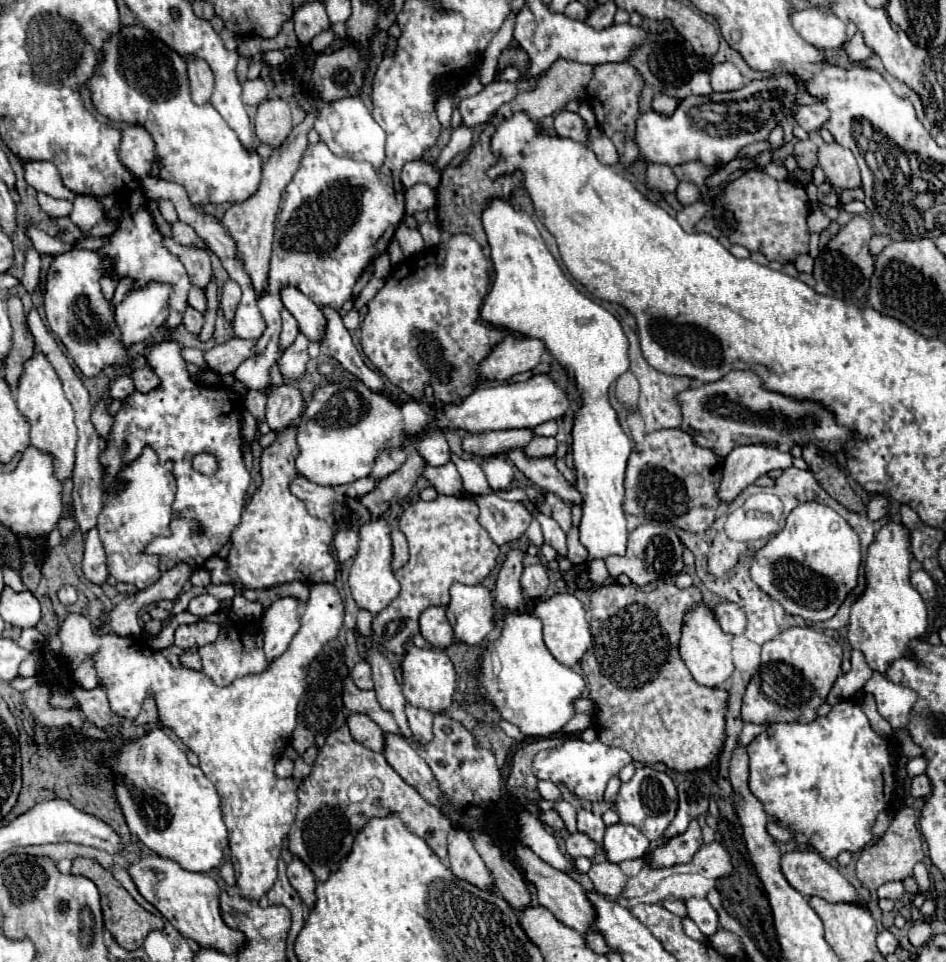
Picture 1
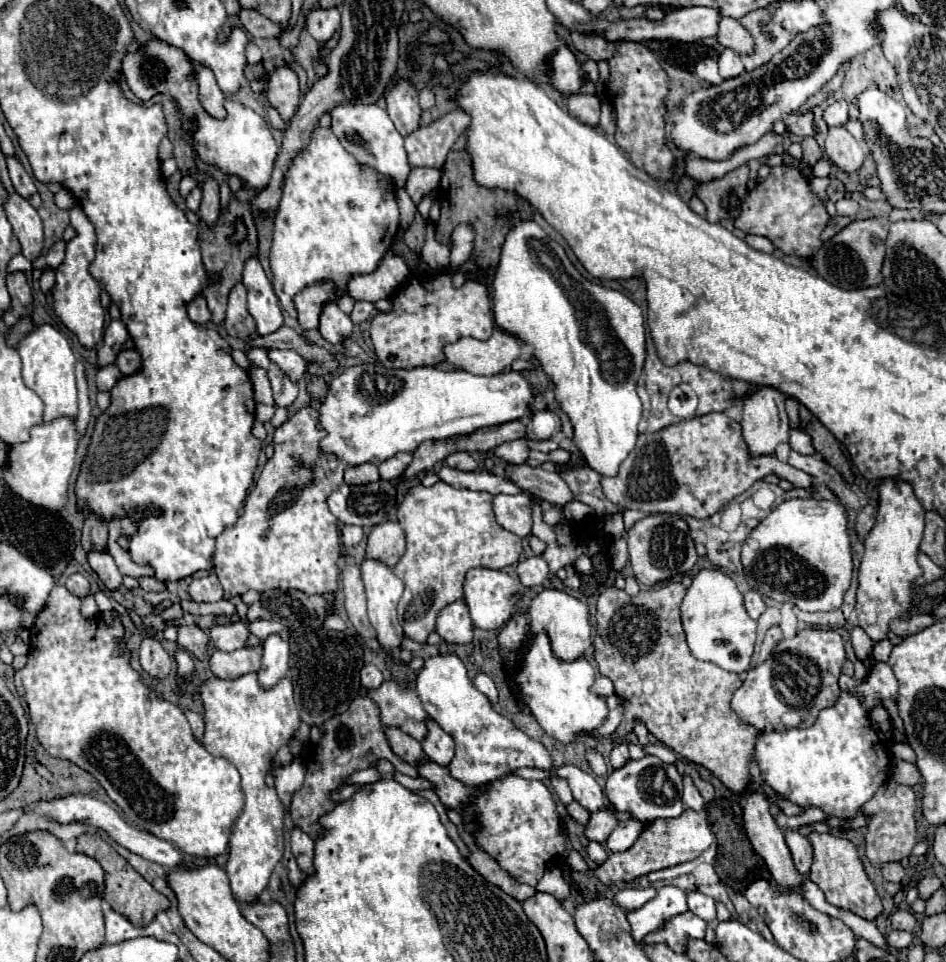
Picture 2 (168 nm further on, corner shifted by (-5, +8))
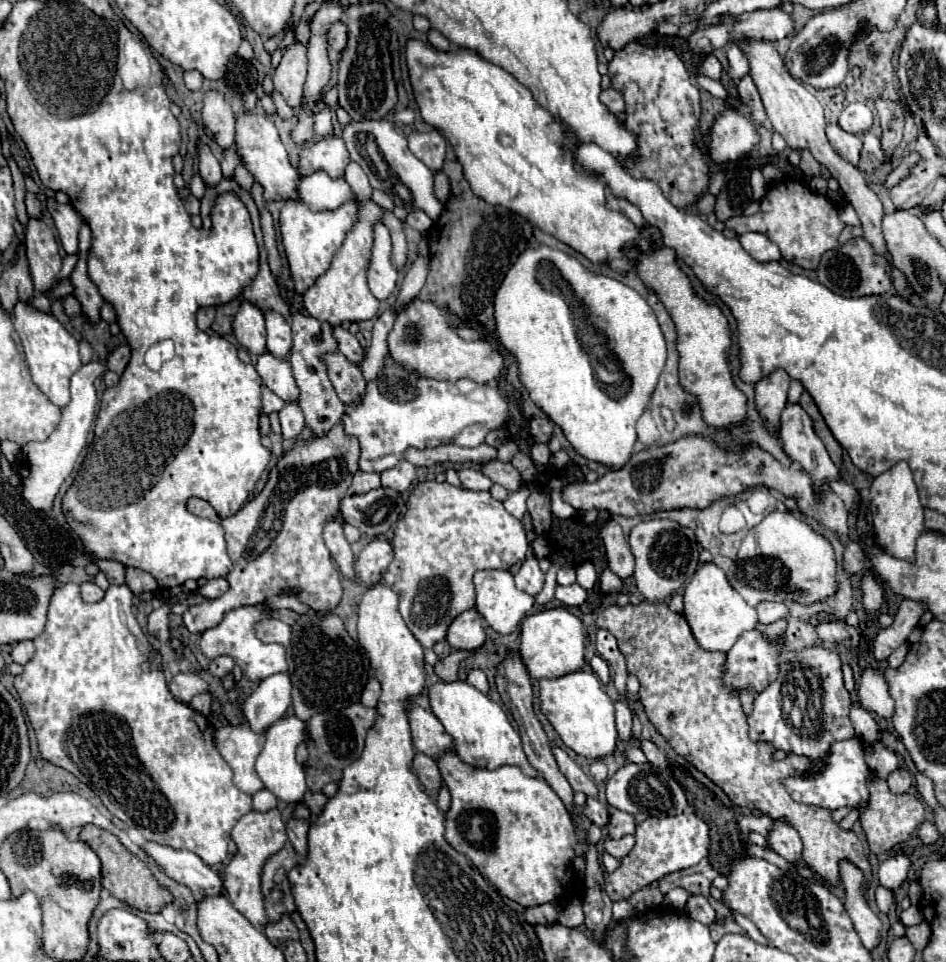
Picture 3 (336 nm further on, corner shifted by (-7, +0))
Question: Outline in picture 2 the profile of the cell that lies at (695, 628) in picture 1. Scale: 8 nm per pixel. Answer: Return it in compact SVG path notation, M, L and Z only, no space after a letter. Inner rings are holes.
M702 569L682 601L682 625L686 631L690 653L700 661L716 663L734 673L744 673L750 667L750 657L756 639L756 621L752 621L742 605L742 593L732 577L720 569Z

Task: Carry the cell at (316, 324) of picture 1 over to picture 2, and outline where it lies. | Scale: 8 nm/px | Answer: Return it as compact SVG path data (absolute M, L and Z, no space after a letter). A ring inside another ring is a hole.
M326 303L322 307L322 313L320 313L320 325L318 325L318 331L320 335L332 343L332 345L338 345L342 343L346 337L350 337L352 333L352 321L346 313L342 313L336 303Z

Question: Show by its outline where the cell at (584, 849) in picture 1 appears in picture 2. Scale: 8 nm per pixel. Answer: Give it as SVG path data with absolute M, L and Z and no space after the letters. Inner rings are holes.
M602 809L600 813L592 813L590 821L586 825L586 839L596 841L596 843L604 843L608 839L608 835L612 833L612 829L616 827L616 817L610 809Z

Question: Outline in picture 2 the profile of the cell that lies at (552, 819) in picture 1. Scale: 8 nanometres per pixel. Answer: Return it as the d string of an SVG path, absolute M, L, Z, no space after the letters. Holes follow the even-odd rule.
M572 801L568 807L568 815L576 821L576 823L580 823L580 825L586 825L588 823L588 817L590 817L590 813L578 803L578 801Z

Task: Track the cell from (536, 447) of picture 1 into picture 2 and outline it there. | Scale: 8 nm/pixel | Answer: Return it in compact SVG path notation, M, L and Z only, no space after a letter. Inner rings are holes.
M516 439L516 441L508 441L504 445L498 445L494 449L494 453L508 461L508 463L514 463L514 465L524 465L528 461L528 455L530 455L530 447L526 443L526 439Z

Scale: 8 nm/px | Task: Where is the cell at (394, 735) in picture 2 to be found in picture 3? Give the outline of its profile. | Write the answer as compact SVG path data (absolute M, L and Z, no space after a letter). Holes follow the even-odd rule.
M418 753L414 757L414 773L418 775L418 779L424 785L426 793L430 797L438 797L438 791L442 787L442 777L440 777L436 761L430 759L430 757L426 757L424 753Z

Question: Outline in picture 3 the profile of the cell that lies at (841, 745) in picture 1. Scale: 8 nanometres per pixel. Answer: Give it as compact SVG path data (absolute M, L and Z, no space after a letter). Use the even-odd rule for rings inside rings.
M852 737L846 741L836 741L824 763L826 769L820 773L804 773L802 777L786 779L788 793L794 797L794 801L822 805L826 809L838 809L838 807L856 807L860 801L868 799L866 779L870 777L870 769L864 763L864 745L860 739Z

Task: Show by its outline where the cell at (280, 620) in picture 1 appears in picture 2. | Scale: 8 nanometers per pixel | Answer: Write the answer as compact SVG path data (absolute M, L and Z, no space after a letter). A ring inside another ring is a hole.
M270 635L264 641L264 655L262 655L262 667L258 671L258 679L264 687L276 685L280 677L288 671L288 639L282 635Z

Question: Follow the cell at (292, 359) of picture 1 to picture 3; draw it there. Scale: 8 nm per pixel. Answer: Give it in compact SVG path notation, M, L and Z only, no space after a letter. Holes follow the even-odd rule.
M264 353L256 361L256 371L260 373L264 385L278 397L284 401L298 401L298 385L288 361L276 359L272 353Z

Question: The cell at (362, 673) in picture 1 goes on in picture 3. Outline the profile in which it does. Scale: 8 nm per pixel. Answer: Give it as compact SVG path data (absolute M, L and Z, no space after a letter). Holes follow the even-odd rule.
M370 679L368 683L366 683L366 687L364 687L364 691L362 691L362 697L360 697L360 701L362 701L362 705L366 705L366 707L376 707L376 703L378 703L378 697L380 697L380 683L376 681L376 679Z

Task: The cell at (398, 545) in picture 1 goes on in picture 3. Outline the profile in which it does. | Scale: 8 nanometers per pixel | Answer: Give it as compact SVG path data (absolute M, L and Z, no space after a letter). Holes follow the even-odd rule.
M386 539L370 541L354 563L356 581L360 581L364 585L376 585L380 581L380 575L388 569L390 561L392 561L390 541L386 541Z

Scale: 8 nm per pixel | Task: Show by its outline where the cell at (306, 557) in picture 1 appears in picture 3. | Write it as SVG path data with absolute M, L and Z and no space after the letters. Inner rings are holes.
M342 423L334 425L334 429L330 429L330 433L322 437L312 437L312 441L298 439L292 451L280 457L280 461L270 471L270 479L264 491L256 495L250 503L246 503L236 515L222 521L226 531L228 555L232 559L232 571L226 577L230 589L216 599L206 599L200 605L190 607L182 615L184 625L188 627L190 633L204 633L210 627L216 627L230 609L262 603L266 597L280 595L282 589L286 587L302 589L298 599L316 611L332 611L338 605L342 597L340 575L330 561L330 551L324 543L322 531L326 521L330 517L336 517L340 511L340 501L344 499L346 489L350 487L354 473L358 471L358 457L360 457L358 439L354 435L346 435Z

